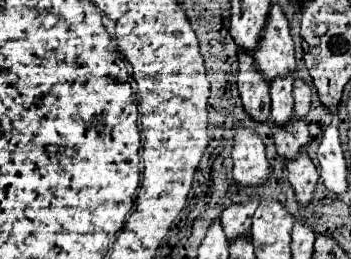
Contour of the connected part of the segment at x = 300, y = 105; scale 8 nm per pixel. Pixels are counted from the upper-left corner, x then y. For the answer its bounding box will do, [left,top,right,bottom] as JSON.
[293,80,311,118]

